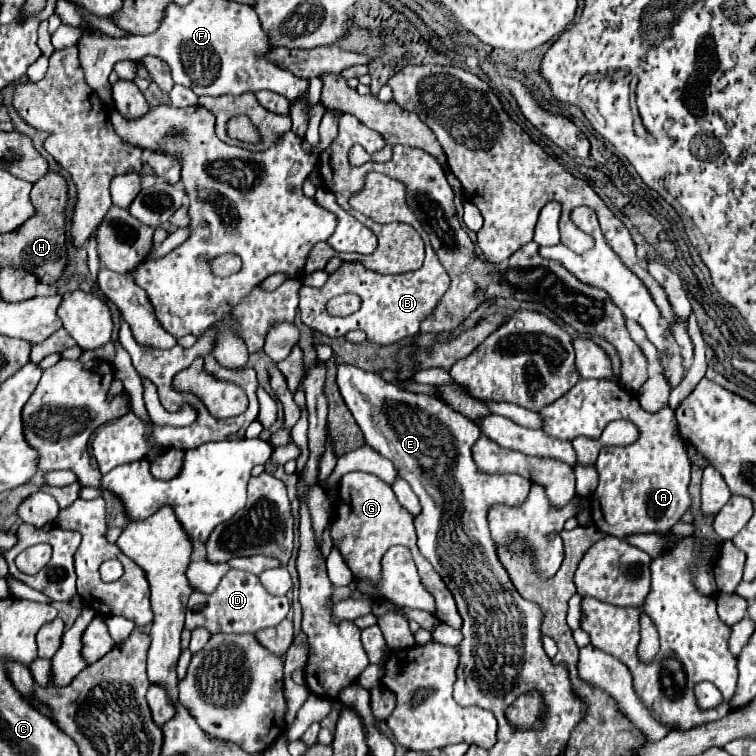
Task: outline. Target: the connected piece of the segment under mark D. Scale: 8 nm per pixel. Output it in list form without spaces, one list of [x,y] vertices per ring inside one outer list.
[[[231,569],[217,589],[209,595],[193,591],[187,607],[187,627],[207,627],[211,633],[255,633],[259,629],[275,627],[289,615],[291,603],[287,597],[277,597],[265,591],[259,583],[259,577],[247,571]]]

